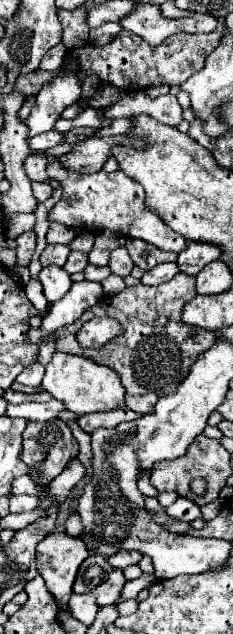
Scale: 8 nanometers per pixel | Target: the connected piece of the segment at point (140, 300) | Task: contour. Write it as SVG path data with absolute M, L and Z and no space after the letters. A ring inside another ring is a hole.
M177 273L171 281L149 287L149 285L135 285L127 287L125 291L113 295L113 297L103 297L97 305L89 307L73 325L61 327L55 333L59 335L57 339L57 349L67 351L73 355L85 355L95 359L97 363L103 363L117 371L121 377L121 385L125 387L125 401L131 411L137 413L151 413L155 403L177 391L181 381L187 377L193 361L209 351L213 343L217 341L215 333L209 333L205 329L197 329L193 325L185 325L181 321L181 309L197 295L195 287L195 277ZM93 317L113 317L121 323L123 335L113 337L113 341L105 343L101 349L85 349L77 343L77 333L83 323L87 323Z

